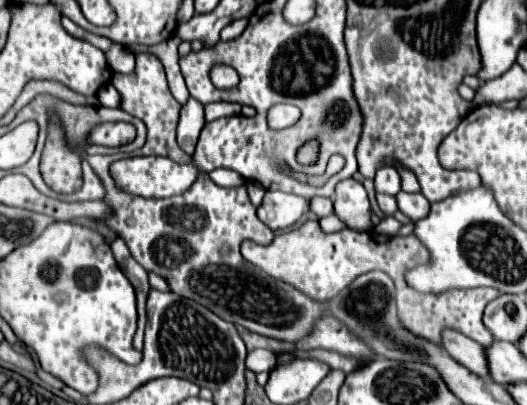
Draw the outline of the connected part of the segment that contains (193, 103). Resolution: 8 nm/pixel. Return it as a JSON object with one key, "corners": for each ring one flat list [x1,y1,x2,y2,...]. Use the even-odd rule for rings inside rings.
{"corners":[[189,98,182,106,177,126,177,142,183,152,193,154,203,124,205,124,203,104,195,98]]}

